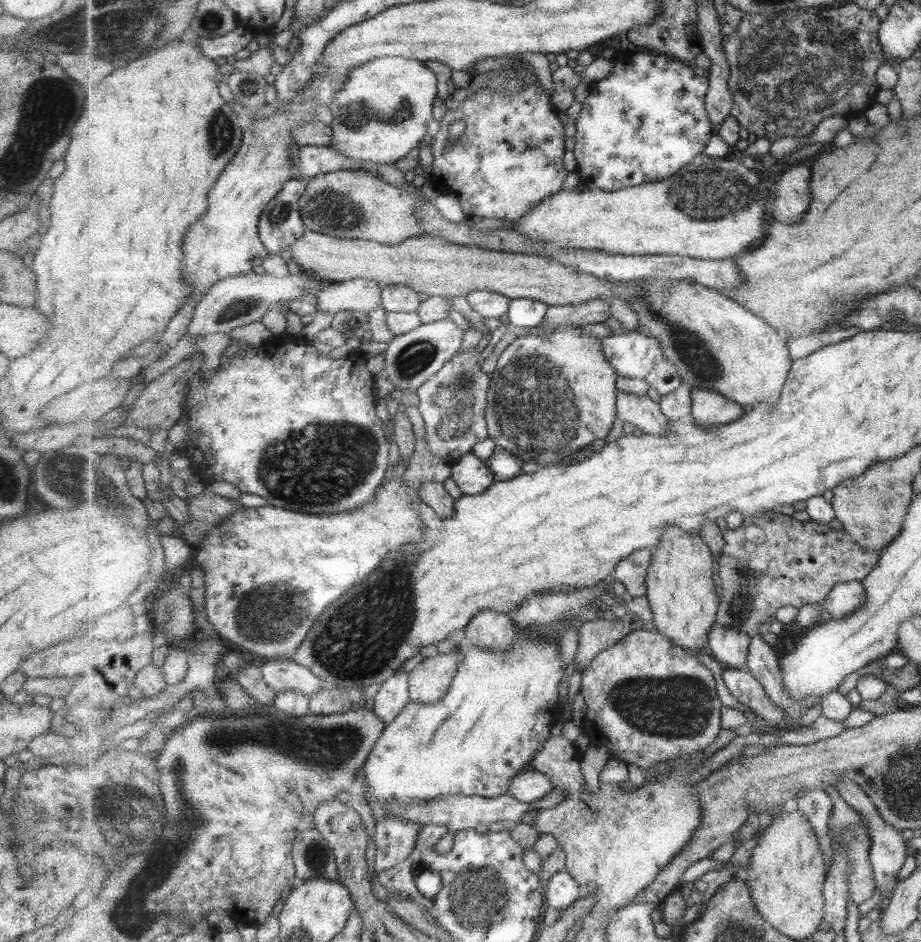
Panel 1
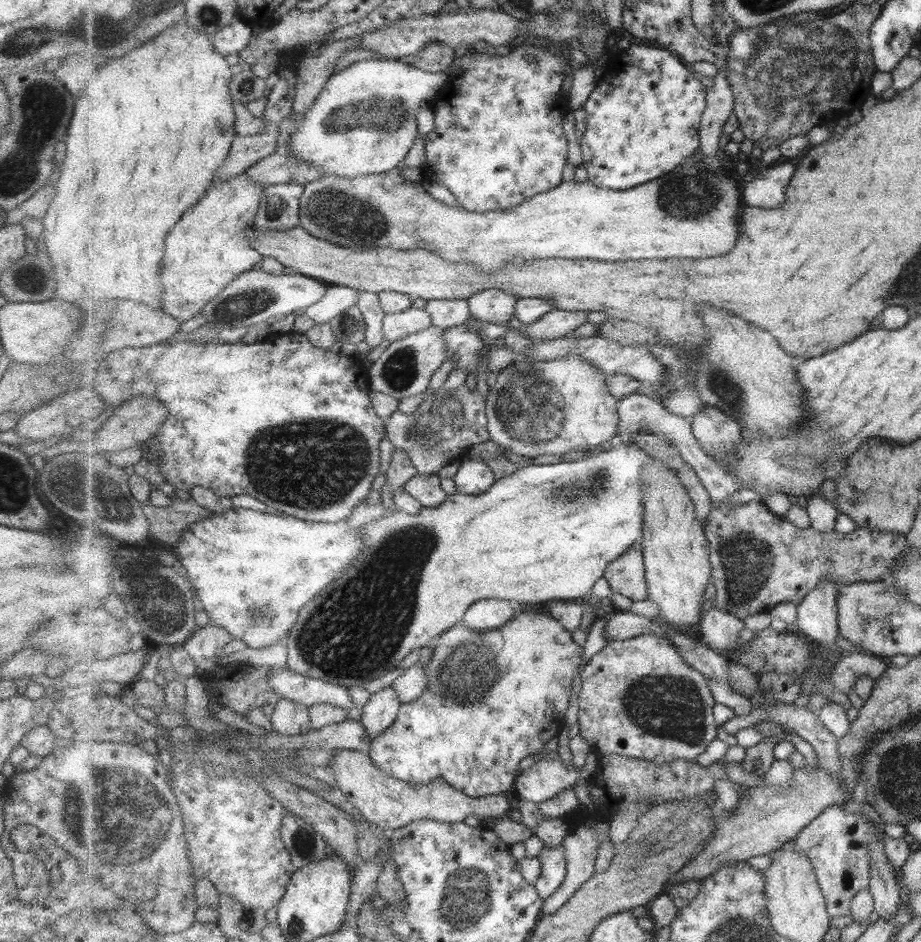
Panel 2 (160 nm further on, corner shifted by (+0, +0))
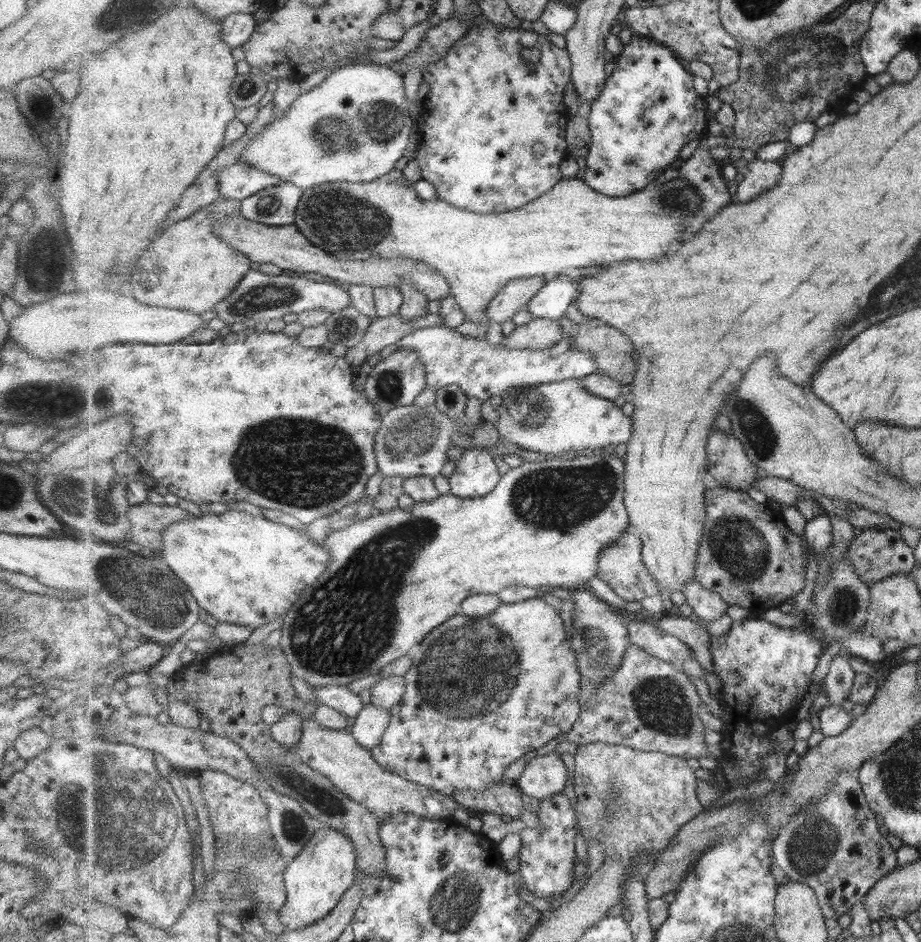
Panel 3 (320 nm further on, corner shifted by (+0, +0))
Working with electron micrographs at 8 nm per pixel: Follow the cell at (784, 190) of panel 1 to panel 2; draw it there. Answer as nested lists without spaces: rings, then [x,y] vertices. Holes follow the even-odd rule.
[[[790,163],[760,169],[752,181],[742,185],[743,202],[748,206],[779,208],[785,202],[785,190],[789,189],[795,170],[797,166]]]

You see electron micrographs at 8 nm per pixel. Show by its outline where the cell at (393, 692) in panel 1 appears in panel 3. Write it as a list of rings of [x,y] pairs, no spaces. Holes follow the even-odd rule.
[[[368,703],[352,720],[352,734],[357,742],[369,750],[379,746],[391,722],[389,708]]]

